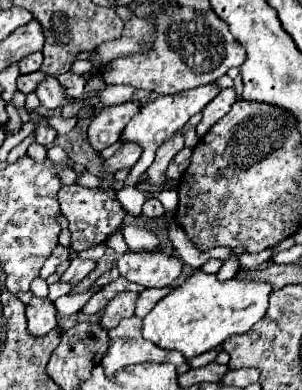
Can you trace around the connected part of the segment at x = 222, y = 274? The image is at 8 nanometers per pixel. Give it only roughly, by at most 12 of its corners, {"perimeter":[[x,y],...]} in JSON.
{"perimeter":[[226,260],[216,272],[220,282],[236,276],[238,260]]}

